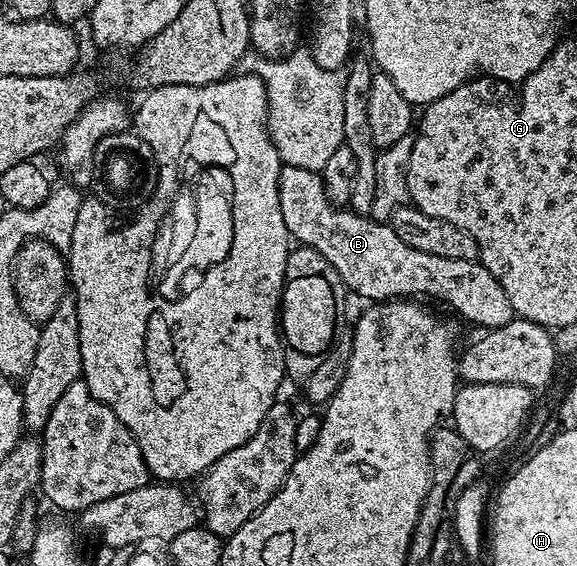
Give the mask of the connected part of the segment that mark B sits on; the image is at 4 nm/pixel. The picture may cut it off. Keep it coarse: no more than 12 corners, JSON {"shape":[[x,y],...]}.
{"shape":[[283,164],[291,241],[366,302],[443,300],[479,329],[515,319],[478,260],[408,246]]}

